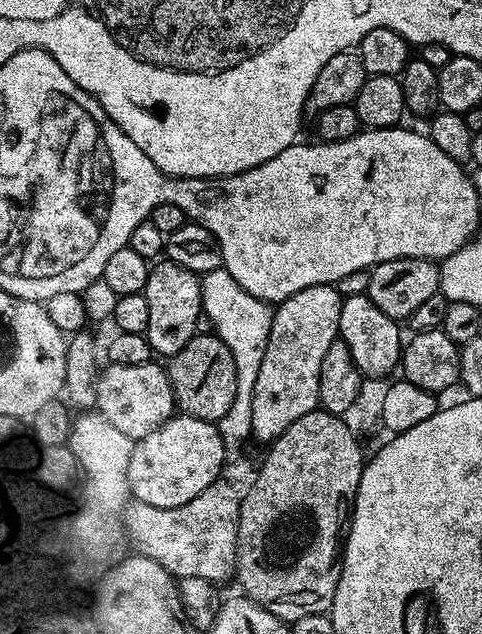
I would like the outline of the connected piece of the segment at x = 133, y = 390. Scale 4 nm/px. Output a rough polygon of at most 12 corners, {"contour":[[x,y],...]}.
{"contour":[[108,363],[97,412],[134,441],[177,412],[166,367]]}

